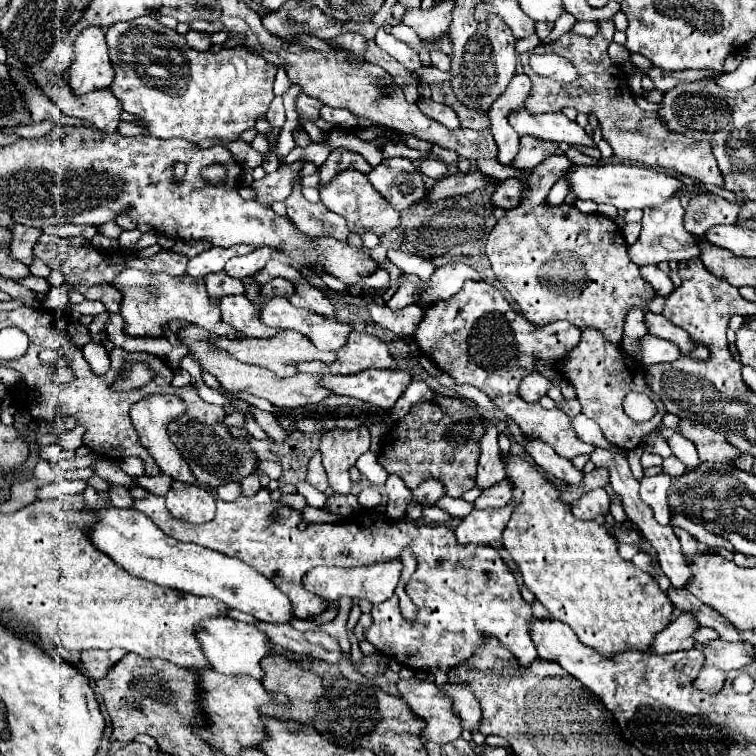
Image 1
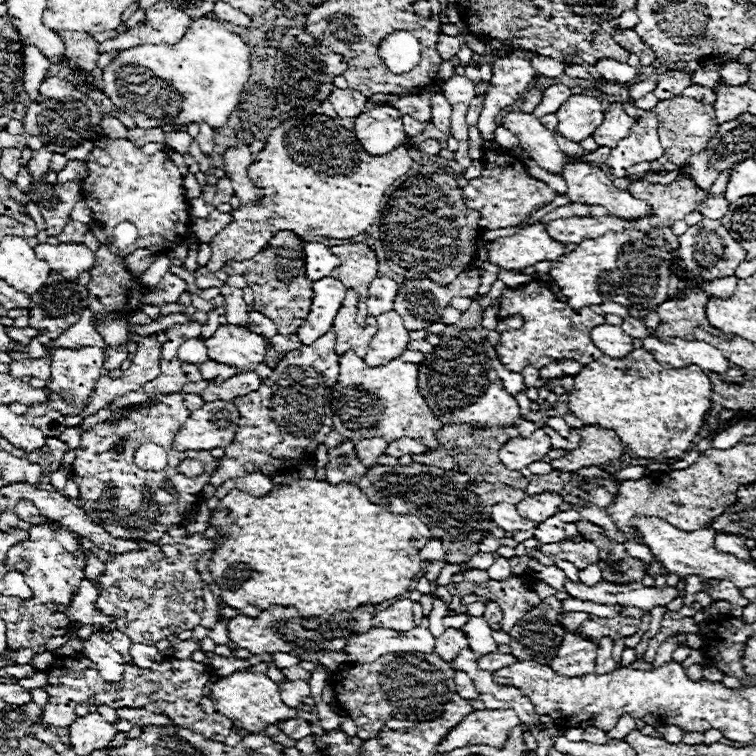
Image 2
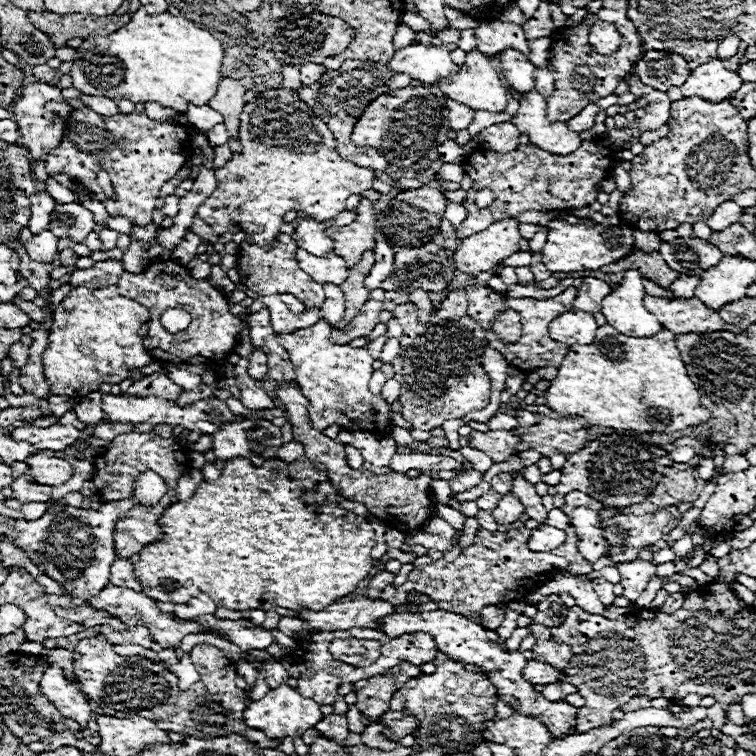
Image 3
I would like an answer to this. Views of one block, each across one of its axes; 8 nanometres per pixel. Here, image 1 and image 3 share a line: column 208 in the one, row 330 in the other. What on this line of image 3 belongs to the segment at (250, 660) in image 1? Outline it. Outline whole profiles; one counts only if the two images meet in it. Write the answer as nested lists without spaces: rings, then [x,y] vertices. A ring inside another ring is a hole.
[[[626,270],[622,284],[618,284],[602,302],[602,314],[606,316],[608,324],[634,338],[654,336],[664,328],[642,304],[646,294],[642,280],[644,278],[640,272]]]

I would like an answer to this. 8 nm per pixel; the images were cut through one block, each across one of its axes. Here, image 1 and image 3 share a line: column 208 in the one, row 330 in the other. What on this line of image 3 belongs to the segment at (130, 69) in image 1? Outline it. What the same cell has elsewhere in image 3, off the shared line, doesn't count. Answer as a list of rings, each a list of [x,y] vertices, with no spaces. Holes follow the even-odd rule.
[[[118,286],[102,290],[74,288],[54,310],[54,322],[48,336],[48,346],[42,354],[44,376],[52,384],[54,396],[82,398],[84,386],[100,386],[102,382],[120,384],[132,368],[144,368],[152,356],[142,344],[138,330],[150,320],[148,308],[118,294]]]

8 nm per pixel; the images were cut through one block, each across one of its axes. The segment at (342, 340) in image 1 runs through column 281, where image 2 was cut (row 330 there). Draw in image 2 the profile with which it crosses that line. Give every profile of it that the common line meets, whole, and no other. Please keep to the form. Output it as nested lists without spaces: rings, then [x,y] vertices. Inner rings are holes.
[[[326,276],[324,280],[316,280],[312,284],[312,292],[312,310],[308,320],[296,332],[302,344],[312,344],[332,328],[334,316],[346,296],[346,286],[340,280]]]

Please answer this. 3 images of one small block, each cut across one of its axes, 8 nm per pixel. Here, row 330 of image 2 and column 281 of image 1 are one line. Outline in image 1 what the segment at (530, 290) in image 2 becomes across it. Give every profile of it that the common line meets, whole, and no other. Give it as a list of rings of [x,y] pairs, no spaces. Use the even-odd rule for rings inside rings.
[[[260,488],[252,498],[240,496],[234,502],[216,498],[216,506],[218,510],[214,520],[198,526],[172,518],[162,496],[150,494],[146,500],[136,500],[134,504],[134,508],[144,512],[162,532],[166,532],[166,536],[180,542],[196,542],[224,556],[240,558],[262,576],[268,576],[268,580],[272,580],[276,588],[292,600],[294,614],[302,620],[314,618],[328,608],[327,601],[303,586],[303,578],[310,568],[318,564],[342,568],[376,564],[396,558],[402,548],[410,548],[416,554],[418,568],[406,586],[406,594],[417,606],[416,618],[406,620],[400,612],[400,600],[392,596],[386,602],[372,606],[372,626],[366,632],[366,640],[386,658],[404,662],[402,666],[412,670],[416,668],[434,674],[436,684],[444,692],[452,694],[456,704],[454,712],[462,718],[462,726],[468,732],[474,732],[480,726],[478,700],[468,684],[448,684],[448,670],[474,656],[476,648],[486,644],[488,638],[496,638],[504,648],[508,648],[520,668],[528,668],[528,664],[532,664],[538,656],[528,634],[532,608],[520,596],[514,572],[492,546],[456,544],[454,530],[444,524],[418,526],[410,520],[388,524],[388,520],[380,514],[358,514],[358,520],[352,518],[340,524],[310,524],[306,530],[300,530],[300,512],[290,506],[280,506],[278,502],[272,510],[268,488]],[[272,512],[278,514],[276,520],[272,520]]]

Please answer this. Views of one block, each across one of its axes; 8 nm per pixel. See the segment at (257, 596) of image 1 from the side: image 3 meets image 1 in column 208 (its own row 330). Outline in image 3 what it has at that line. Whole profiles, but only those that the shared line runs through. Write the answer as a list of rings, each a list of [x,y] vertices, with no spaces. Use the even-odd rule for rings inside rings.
[[[564,312],[550,324],[550,336],[564,344],[592,344],[598,324],[588,312]]]

